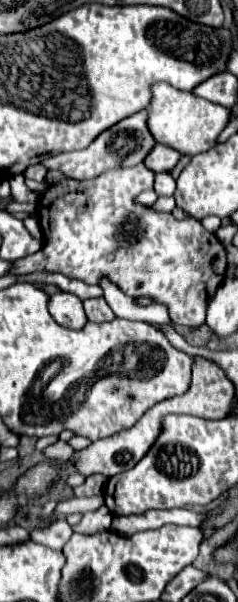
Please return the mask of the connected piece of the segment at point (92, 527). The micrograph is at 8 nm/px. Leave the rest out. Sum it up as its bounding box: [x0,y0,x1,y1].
[72,505,112,535]

